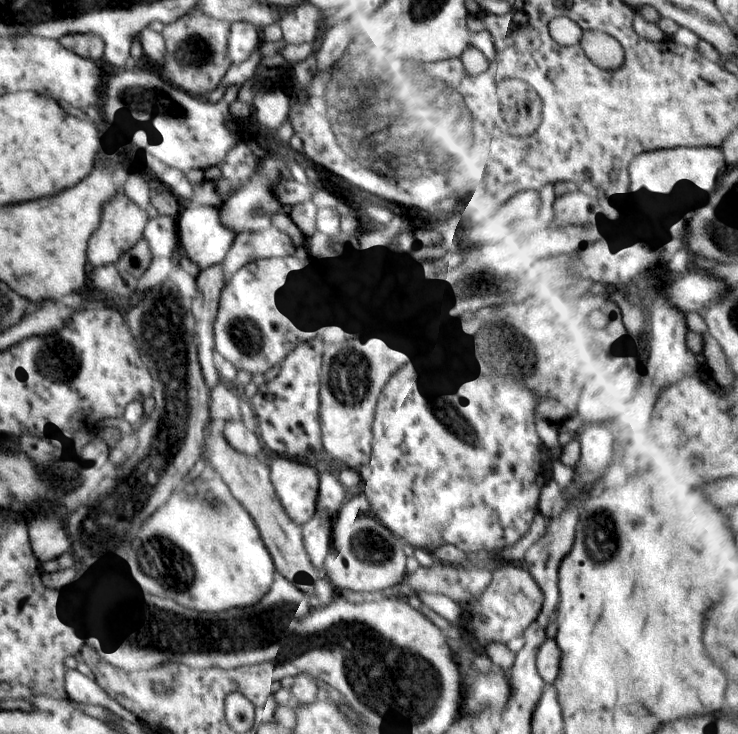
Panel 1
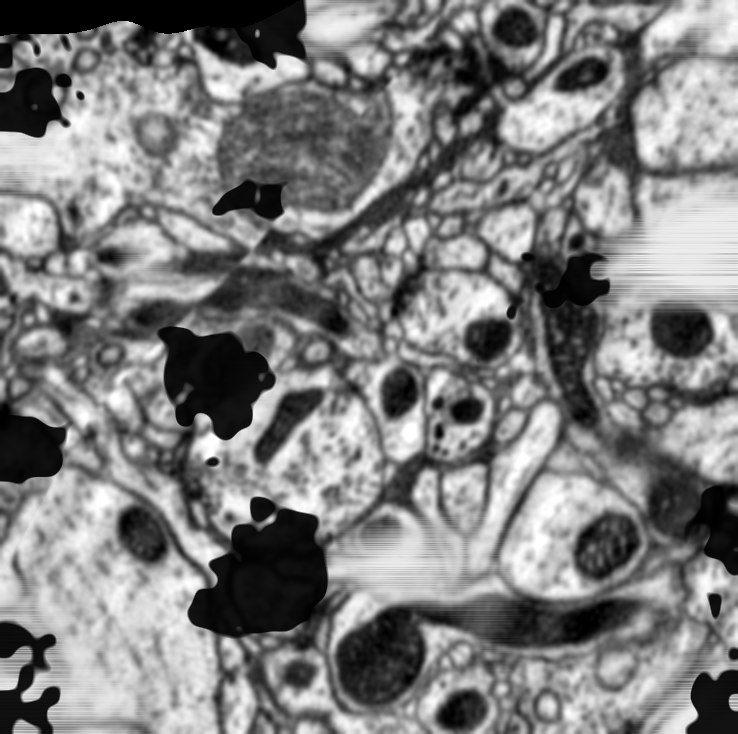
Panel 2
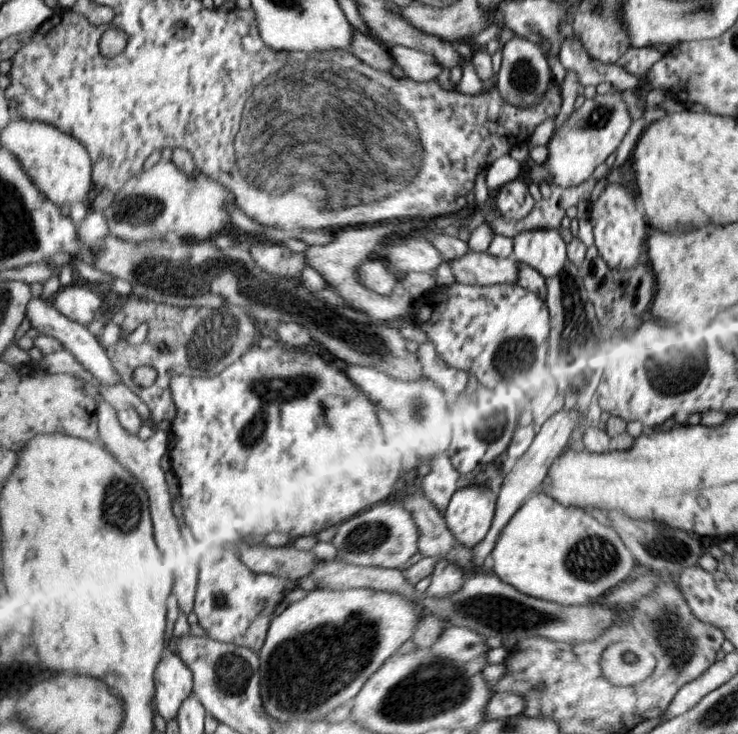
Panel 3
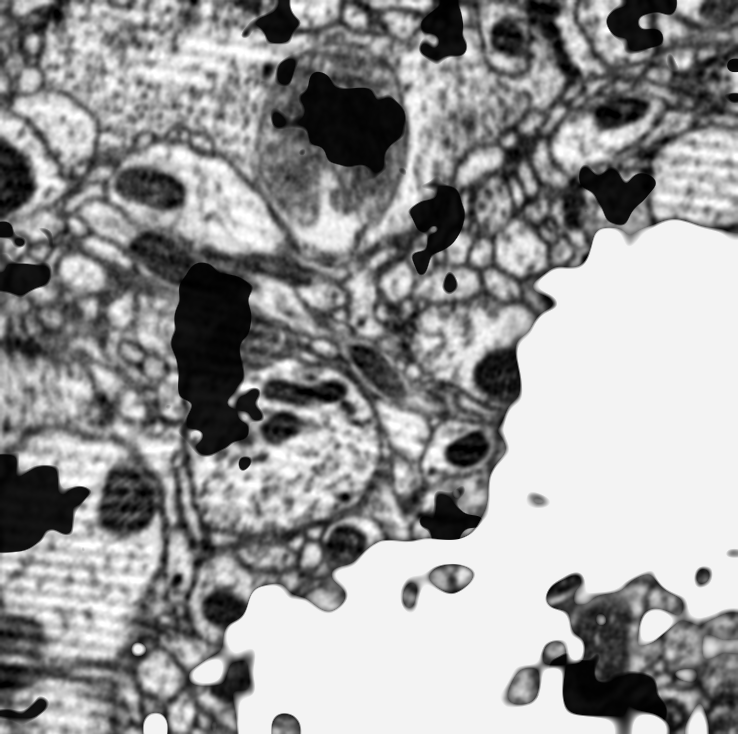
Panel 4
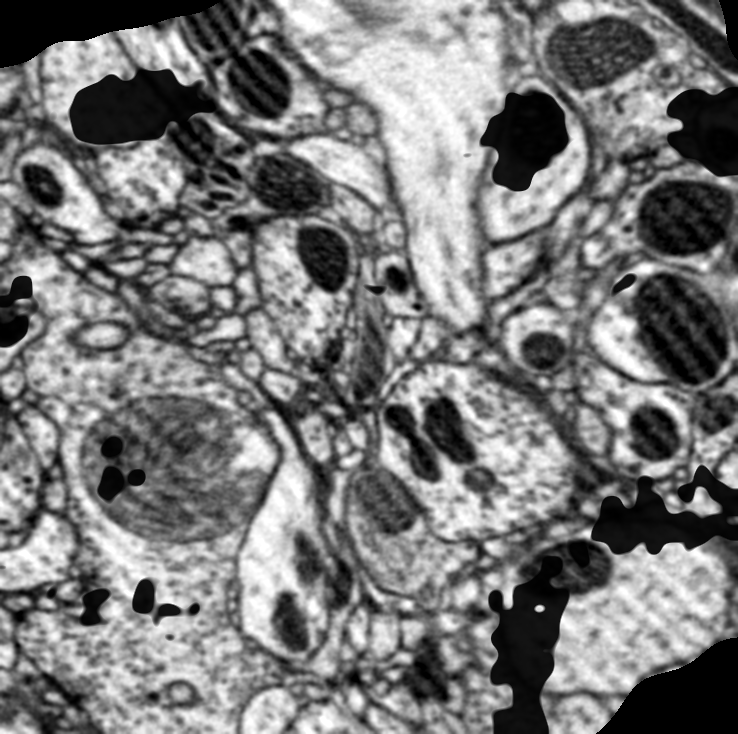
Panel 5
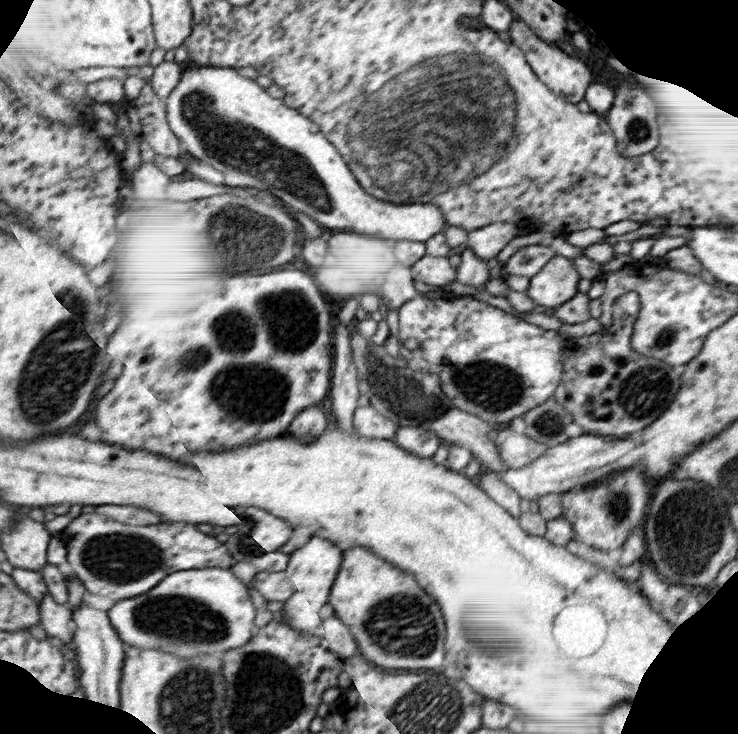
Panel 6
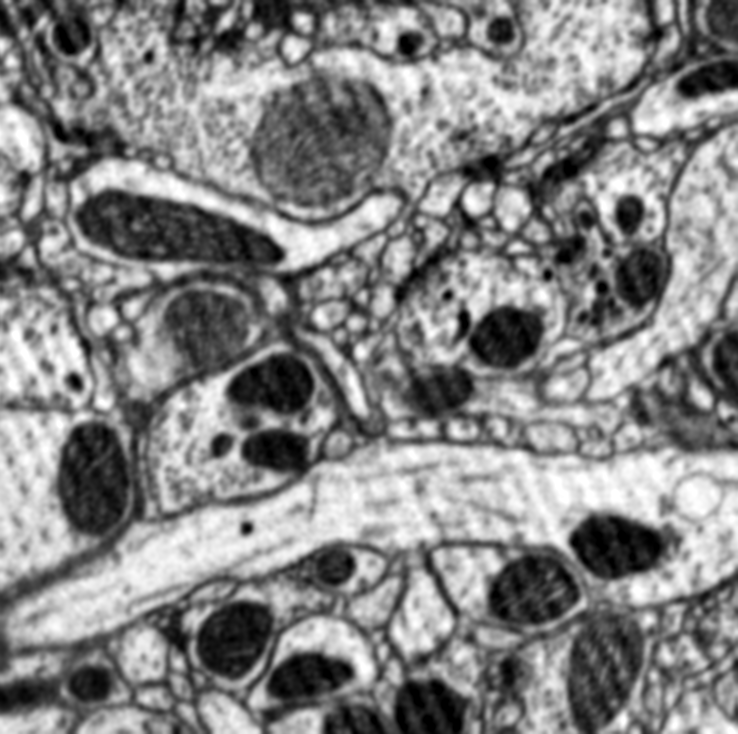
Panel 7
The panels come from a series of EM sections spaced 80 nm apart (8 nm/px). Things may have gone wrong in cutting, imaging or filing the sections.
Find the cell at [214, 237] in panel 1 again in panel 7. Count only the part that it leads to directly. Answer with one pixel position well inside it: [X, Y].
[514, 205]

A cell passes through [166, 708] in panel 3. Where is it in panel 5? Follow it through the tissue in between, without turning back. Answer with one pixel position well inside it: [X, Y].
[731, 472]

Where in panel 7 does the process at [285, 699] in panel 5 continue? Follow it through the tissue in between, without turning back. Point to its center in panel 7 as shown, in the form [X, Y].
[14, 129]

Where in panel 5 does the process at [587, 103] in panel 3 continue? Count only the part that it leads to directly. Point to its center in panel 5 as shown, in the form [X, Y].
[62, 197]

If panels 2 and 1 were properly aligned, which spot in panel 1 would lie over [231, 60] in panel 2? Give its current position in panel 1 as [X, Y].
[436, 17]

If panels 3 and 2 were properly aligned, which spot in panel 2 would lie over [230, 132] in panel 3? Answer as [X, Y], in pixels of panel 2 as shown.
[210, 182]

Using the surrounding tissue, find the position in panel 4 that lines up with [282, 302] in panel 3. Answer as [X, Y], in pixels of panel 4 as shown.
[320, 328]

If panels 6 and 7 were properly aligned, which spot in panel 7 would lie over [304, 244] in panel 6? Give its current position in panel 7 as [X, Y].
[271, 307]

